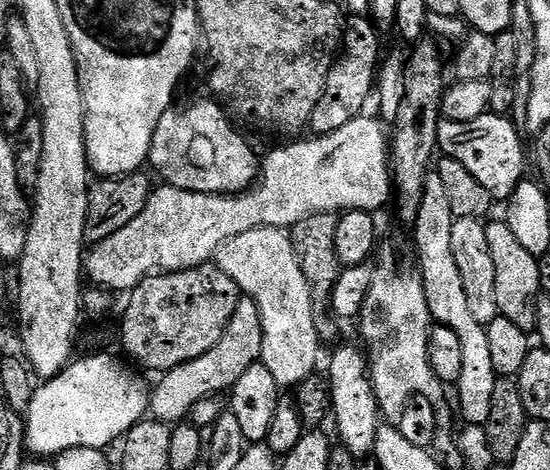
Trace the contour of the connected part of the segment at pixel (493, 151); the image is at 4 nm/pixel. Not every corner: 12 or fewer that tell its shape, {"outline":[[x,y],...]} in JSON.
{"outline":[[511,117],[443,119],[437,147],[495,201],[528,168]]}

